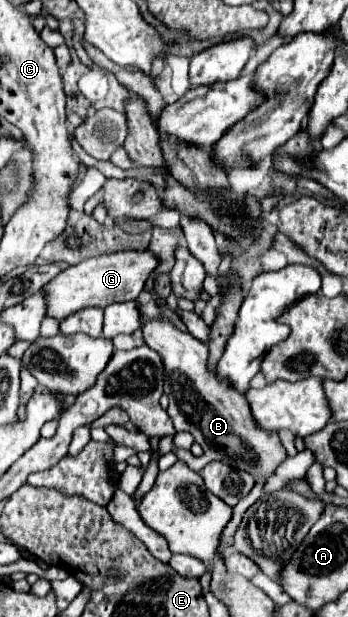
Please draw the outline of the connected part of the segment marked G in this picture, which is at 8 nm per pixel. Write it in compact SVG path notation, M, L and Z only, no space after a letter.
M122 250L112 254L102 254L90 260L84 260L76 266L68 266L64 272L60 272L52 282L44 286L46 290L46 302L48 302L48 316L54 316L58 320L64 320L66 316L74 314L76 310L98 306L106 308L114 302L126 302L136 300L140 292L144 290L148 278L158 268L160 260L150 250Z

